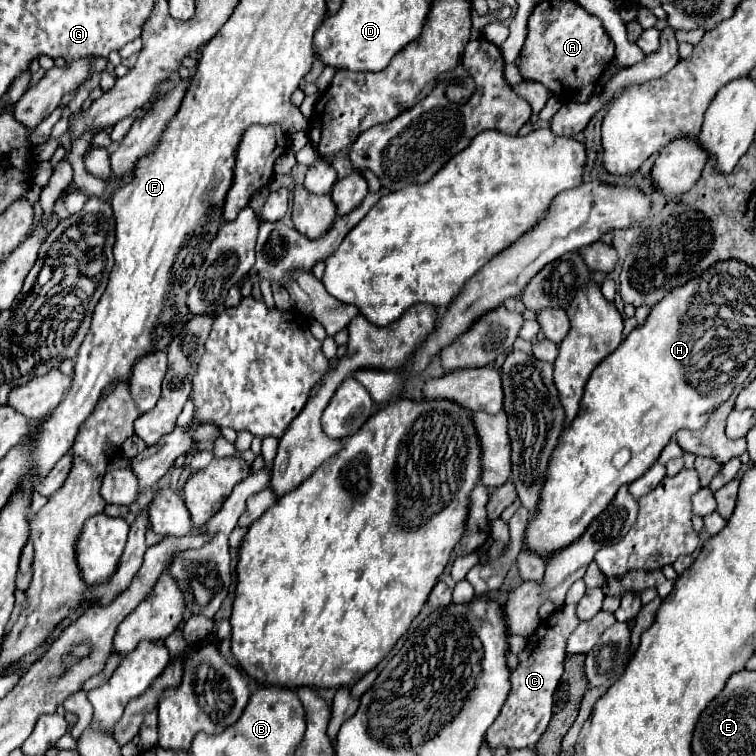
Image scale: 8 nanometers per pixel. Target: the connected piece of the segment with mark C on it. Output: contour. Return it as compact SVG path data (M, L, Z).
M563 605L539 625L539 629L529 637L527 647L519 655L517 669L511 669L511 691L507 701L495 719L495 723L485 733L485 743L491 749L507 747L507 749L533 749L539 737L545 733L551 713L553 713L553 693L563 675L563 659L565 659L565 641L579 625L575 615L575 605Z

